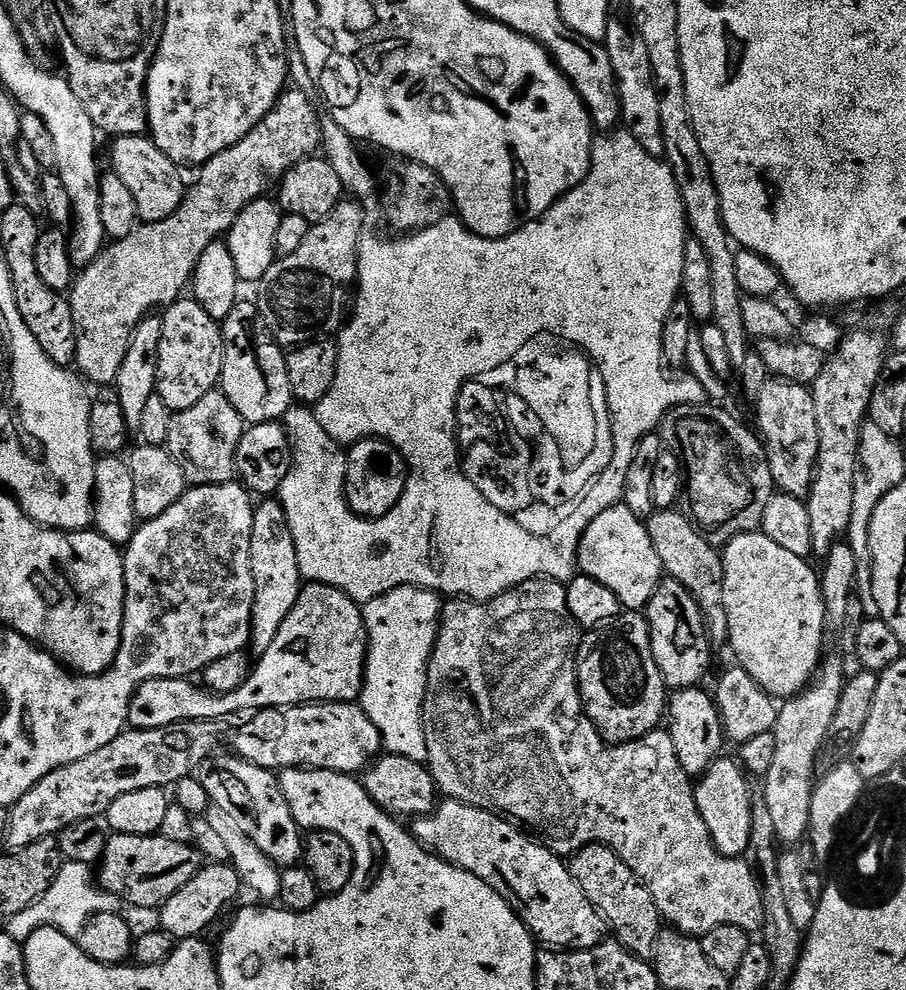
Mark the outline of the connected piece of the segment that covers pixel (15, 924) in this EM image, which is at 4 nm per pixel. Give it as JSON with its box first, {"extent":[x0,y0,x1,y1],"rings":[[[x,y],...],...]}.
{"extent":[6,862,117,942],"rings":[[[65,862],[48,892],[31,908],[9,918],[6,934],[10,938],[23,942],[30,938],[30,934],[34,934],[34,930],[57,928],[62,934],[79,938],[86,922],[90,922],[90,918],[94,918],[94,914],[113,911],[117,904],[116,897],[100,887],[97,877],[89,865]]]}

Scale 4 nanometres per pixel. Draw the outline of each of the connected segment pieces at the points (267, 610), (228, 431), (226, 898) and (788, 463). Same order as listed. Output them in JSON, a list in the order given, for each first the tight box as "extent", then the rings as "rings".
[{"extent":[250,498,302,654],"rings":[[[264,498],[255,505],[254,526],[250,534],[250,556],[256,583],[250,648],[253,653],[256,651],[256,654],[262,654],[270,646],[270,642],[278,638],[278,630],[282,630],[282,622],[286,622],[290,610],[294,610],[302,587],[294,534],[279,499]]]},{"extent":[166,391,246,485],"rings":[[[223,391],[206,394],[190,410],[175,413],[169,424],[166,447],[168,453],[182,466],[182,474],[189,485],[231,484],[236,473],[236,455],[246,425],[238,410],[230,406]]]},{"extent":[158,863,242,941],"rings":[[[205,863],[200,872],[158,909],[159,931],[172,937],[173,941],[195,940],[205,935],[204,931],[239,898],[242,885],[238,870],[231,863]]]},{"extent":[755,379,820,497],"rings":[[[769,379],[762,394],[755,397],[756,412],[760,415],[759,433],[770,458],[777,489],[785,496],[807,497],[816,476],[816,463],[820,453],[818,414],[814,411],[814,398],[807,387],[797,381]]]}]

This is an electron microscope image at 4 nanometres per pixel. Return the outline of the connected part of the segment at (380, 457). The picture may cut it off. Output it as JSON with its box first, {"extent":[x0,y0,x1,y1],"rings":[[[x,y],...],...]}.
{"extent":[346,439,410,518],"rings":[[[384,439],[360,440],[351,445],[346,452],[346,490],[348,506],[358,516],[379,518],[384,516],[402,498],[404,488],[408,484],[410,471],[404,456],[394,445]]]}

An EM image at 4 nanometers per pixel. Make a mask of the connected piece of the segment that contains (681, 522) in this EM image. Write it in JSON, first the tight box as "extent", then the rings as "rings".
{"extent":[646,511,728,645],"rings":[[[654,511],[646,520],[648,533],[655,549],[658,550],[665,573],[682,586],[686,586],[686,590],[690,590],[690,594],[698,602],[711,643],[727,645],[728,619],[724,601],[724,561],[721,553],[683,511],[682,513],[674,511]]]}

